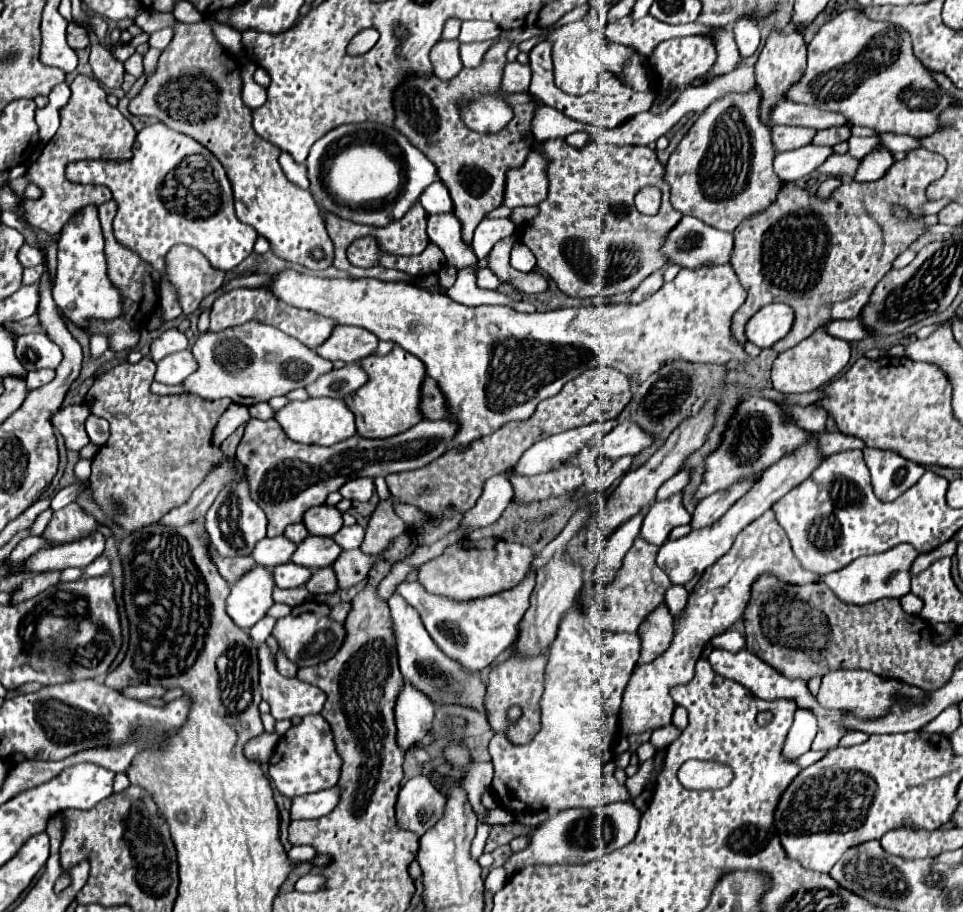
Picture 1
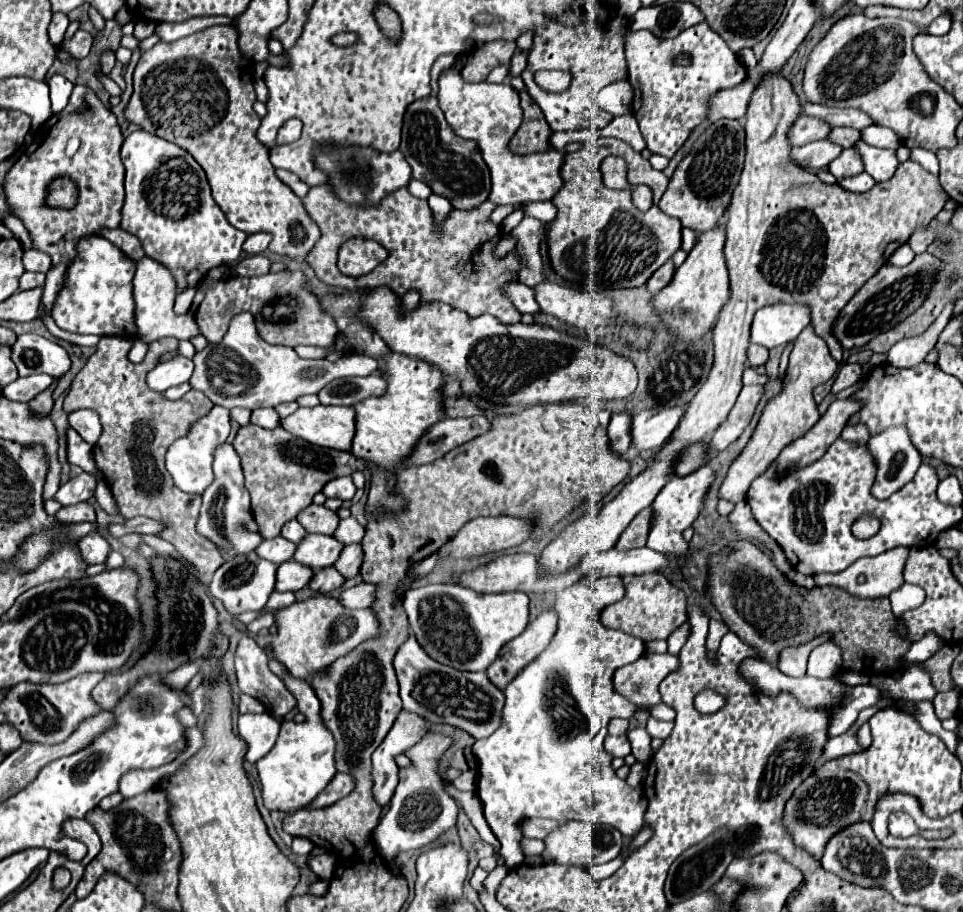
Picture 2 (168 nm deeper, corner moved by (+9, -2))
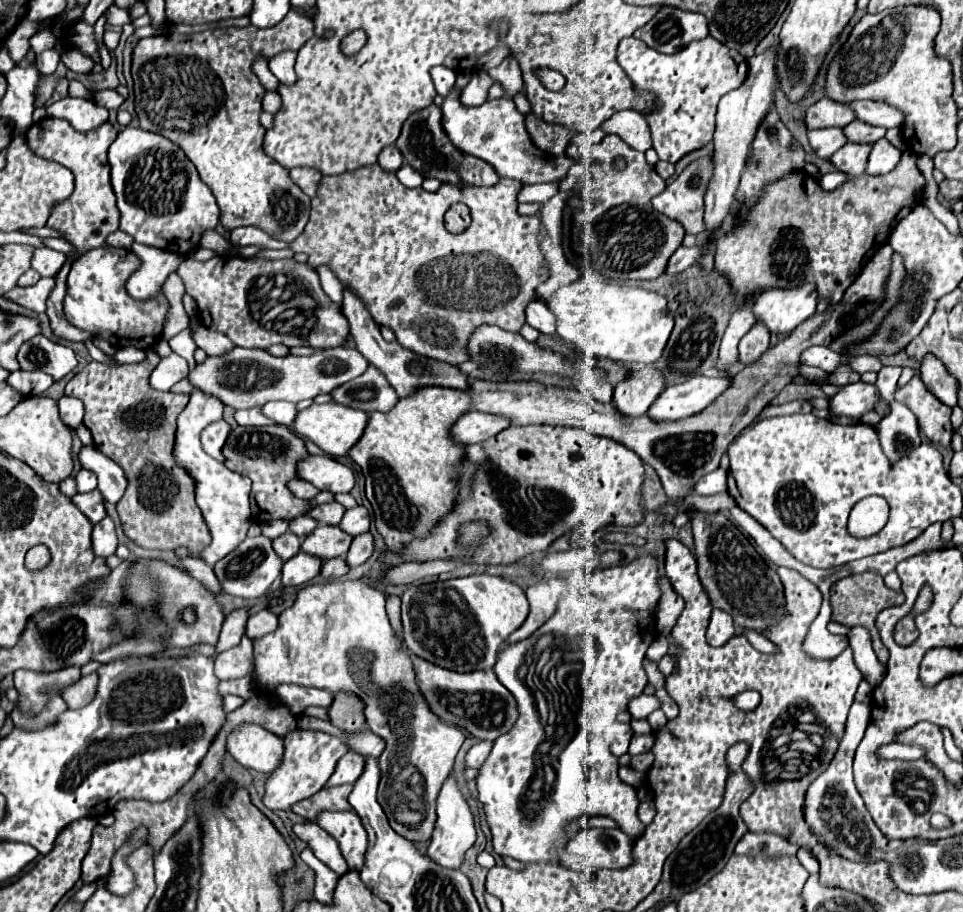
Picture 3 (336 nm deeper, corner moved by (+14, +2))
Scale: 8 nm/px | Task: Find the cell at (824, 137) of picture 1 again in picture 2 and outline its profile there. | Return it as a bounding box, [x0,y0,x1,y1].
[829,128,861,148]

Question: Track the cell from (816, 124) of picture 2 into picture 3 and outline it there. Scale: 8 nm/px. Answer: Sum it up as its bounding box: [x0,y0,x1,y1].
[806,98,854,128]

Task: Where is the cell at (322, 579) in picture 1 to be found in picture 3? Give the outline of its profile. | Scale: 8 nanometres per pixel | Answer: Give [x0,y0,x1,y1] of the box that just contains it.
[320,558,350,580]

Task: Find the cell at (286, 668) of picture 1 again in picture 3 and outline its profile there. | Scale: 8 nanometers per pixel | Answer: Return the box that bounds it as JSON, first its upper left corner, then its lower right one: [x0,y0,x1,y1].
[264,730,348,810]

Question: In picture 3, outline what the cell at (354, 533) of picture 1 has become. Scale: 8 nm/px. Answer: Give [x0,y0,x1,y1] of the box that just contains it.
[338,506,370,536]

